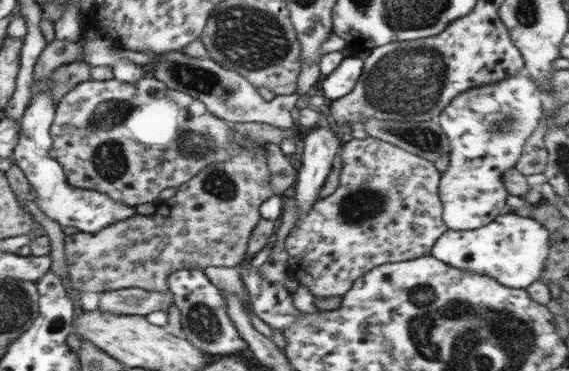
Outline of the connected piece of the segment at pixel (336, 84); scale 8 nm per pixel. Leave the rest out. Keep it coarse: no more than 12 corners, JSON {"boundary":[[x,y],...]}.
{"boundary":[[348,56],[322,78],[329,102],[345,97],[364,72],[364,62]]}

